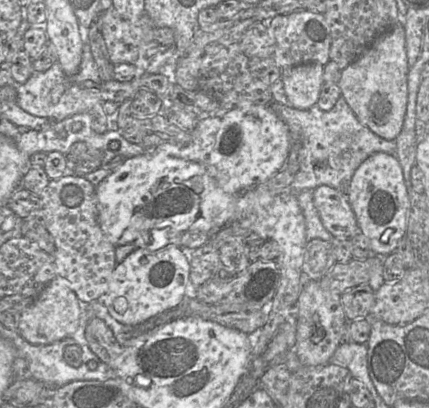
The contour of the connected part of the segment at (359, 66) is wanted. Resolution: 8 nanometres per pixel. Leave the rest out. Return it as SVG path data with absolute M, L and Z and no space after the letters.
M398 23L380 34L361 55L343 69L337 84L341 89L341 96L362 124L386 140L395 140L406 114L407 79L405 30Z

